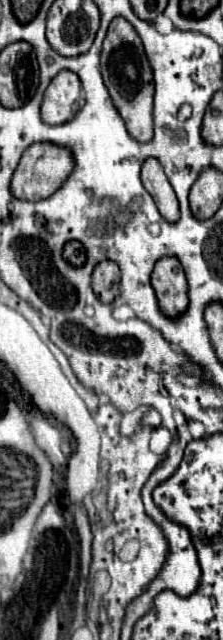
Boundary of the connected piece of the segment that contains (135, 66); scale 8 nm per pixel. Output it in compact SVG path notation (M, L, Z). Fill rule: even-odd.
M118 16L110 22L108 34L104 38L102 76L104 76L104 84L110 92L110 96L114 100L116 110L120 112L120 116L126 122L130 136L134 136L138 142L152 140L152 98L154 98L152 68L144 54L144 46L142 46L138 32L122 16Z

